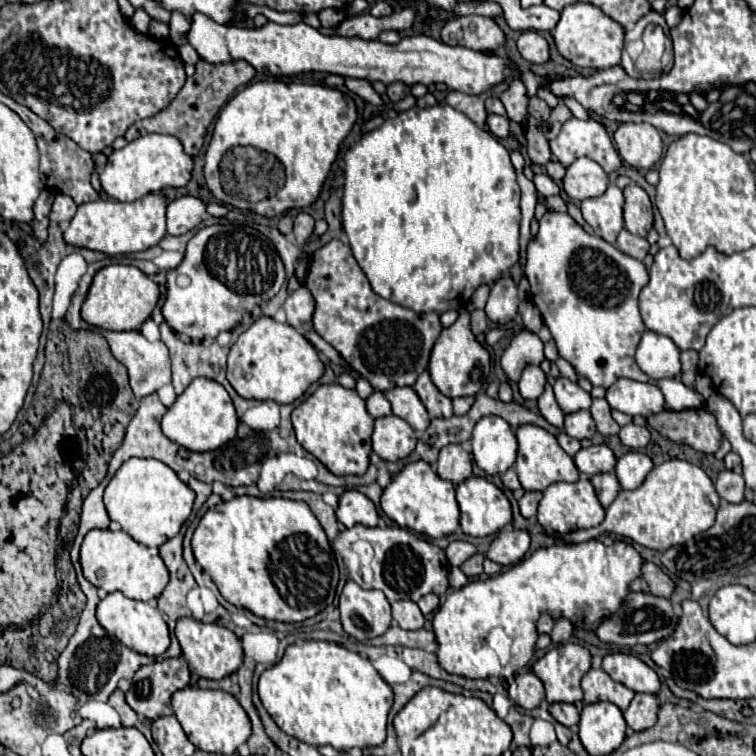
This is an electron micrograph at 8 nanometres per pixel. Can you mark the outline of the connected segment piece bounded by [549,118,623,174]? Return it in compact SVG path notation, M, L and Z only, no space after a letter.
M567 120L559 136L551 140L549 146L565 168L581 156L595 160L607 174L623 166L607 130L597 120Z

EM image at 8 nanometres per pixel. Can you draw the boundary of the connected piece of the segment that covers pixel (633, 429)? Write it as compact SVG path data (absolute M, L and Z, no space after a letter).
M627 424L621 428L619 432L619 438L621 442L627 446L627 448L643 448L649 444L649 430L647 426L635 426L635 424Z

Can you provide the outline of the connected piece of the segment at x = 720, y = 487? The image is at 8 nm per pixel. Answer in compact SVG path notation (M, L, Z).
M723 470L719 472L717 476L717 482L715 482L715 488L717 488L717 494L727 500L727 502L741 502L743 500L743 476L733 472L733 470Z

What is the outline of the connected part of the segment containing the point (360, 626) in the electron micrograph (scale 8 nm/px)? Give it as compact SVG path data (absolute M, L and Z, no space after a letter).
M347 580L339 596L343 630L365 642L387 632L391 624L391 606L381 590L365 590L353 580Z

